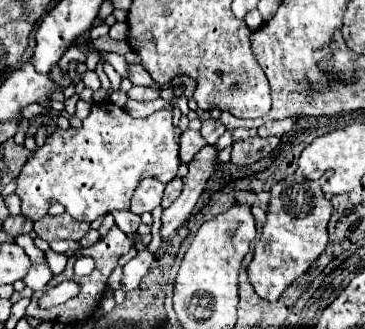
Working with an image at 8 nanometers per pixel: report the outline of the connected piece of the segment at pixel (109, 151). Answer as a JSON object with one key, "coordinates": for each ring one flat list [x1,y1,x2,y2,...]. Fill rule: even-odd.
{"coordinates":[[111,101,91,105,89,117,83,121,81,129,55,129,43,147,39,147,17,177,17,195,21,197,21,213,33,221,47,215,51,201,57,201,65,211,77,221,95,221,99,215,109,213,111,209,129,209,131,195,141,177,153,175,163,183,169,183,179,169,179,145,173,137,171,111,163,109,145,119,131,117,123,107,113,105]]}

